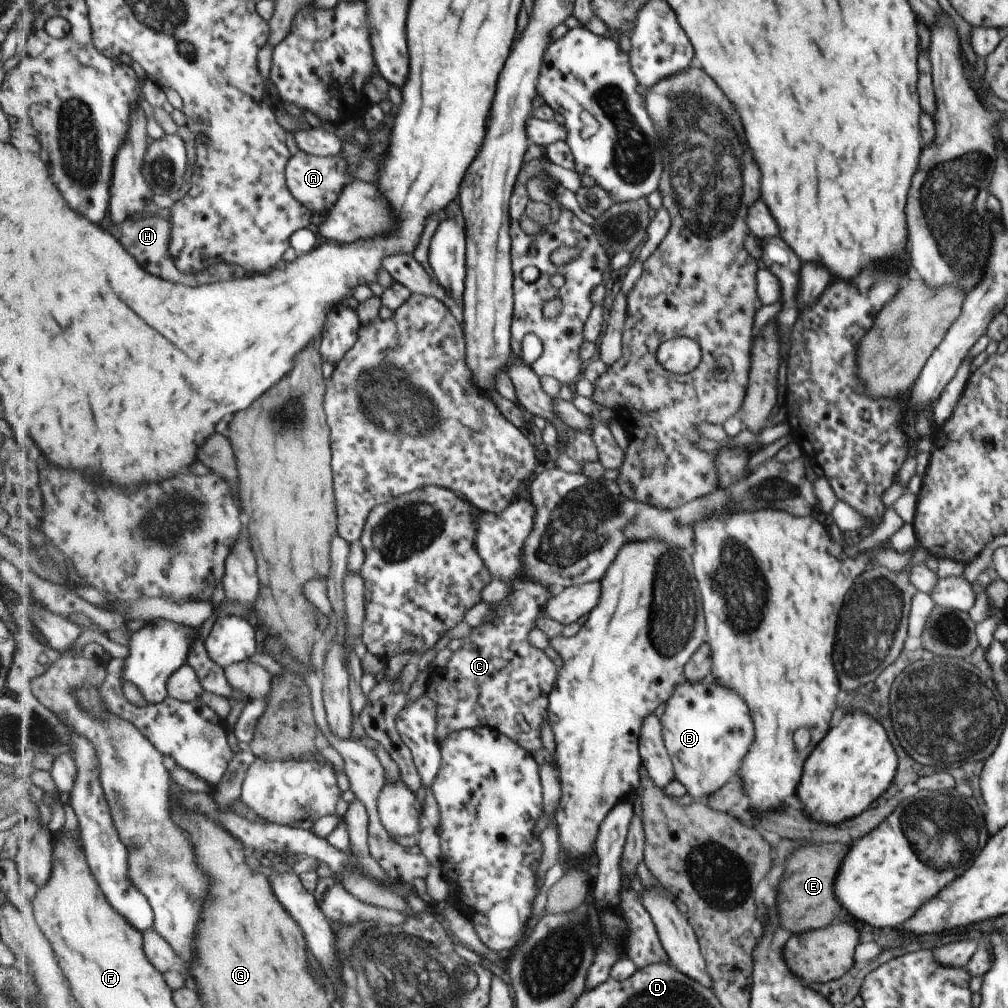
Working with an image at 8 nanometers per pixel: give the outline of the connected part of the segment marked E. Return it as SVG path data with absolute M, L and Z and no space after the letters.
M815 843L813 846L797 848L786 862L783 873L774 887L775 922L791 934L800 934L812 929L823 928L841 912L841 904L835 897L835 876L838 875L849 848L847 844Z

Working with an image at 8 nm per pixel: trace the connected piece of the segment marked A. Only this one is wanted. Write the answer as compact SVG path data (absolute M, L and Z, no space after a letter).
M300 150L291 156L289 164L285 168L285 176L287 186L289 186L291 193L302 202L306 208L311 210L311 213L327 212L331 210L337 200L343 194L343 188L349 186L355 176L351 174L349 168L349 160L345 158L344 154L337 154L337 156L319 157Z

